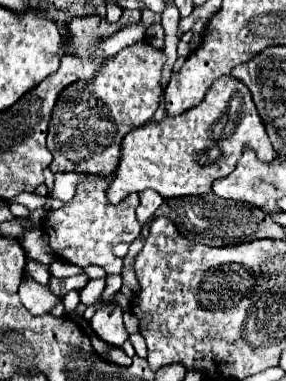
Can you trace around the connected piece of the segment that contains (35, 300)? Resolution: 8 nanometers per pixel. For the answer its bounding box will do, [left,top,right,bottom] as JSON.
[18,277,62,315]

